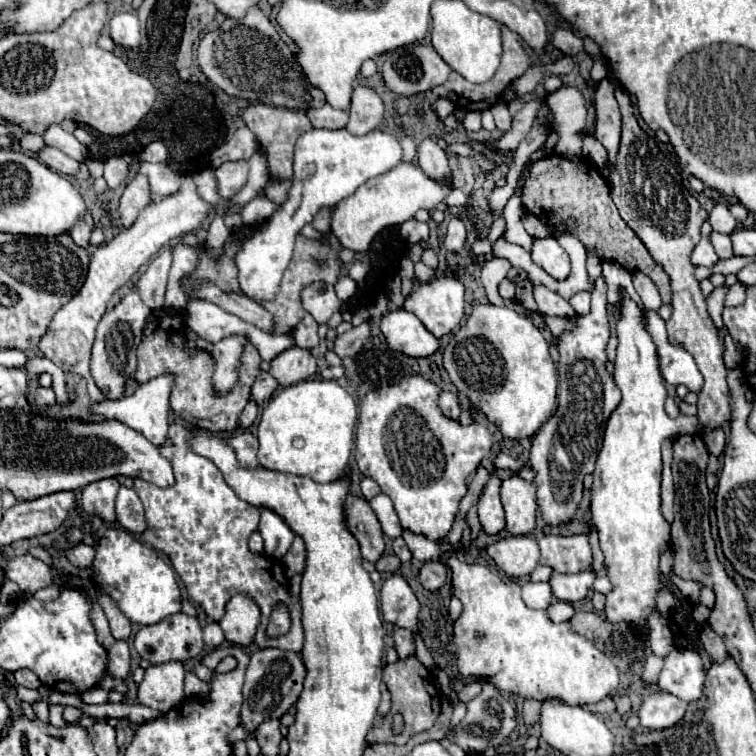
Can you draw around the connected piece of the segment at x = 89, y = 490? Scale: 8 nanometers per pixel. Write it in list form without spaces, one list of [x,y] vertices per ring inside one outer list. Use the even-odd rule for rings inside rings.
[[[102,479],[96,483],[90,483],[82,489],[82,509],[90,515],[100,515],[106,521],[114,521],[114,499],[120,489],[120,483],[116,479]]]

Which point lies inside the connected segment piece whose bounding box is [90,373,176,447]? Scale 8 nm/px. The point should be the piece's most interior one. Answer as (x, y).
(147, 410)

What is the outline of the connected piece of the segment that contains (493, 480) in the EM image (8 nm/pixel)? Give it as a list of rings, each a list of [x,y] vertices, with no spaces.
[[[492,475],[478,499],[478,517],[488,535],[500,533],[504,529],[504,509],[500,503],[500,485],[502,479]]]

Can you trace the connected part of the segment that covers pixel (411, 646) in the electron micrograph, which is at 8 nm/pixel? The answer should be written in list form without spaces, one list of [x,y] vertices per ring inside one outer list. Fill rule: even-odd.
[[[396,627],[394,629],[394,645],[396,645],[396,651],[398,651],[400,659],[410,657],[412,653],[416,653],[414,635],[408,629],[402,629],[402,627]]]

